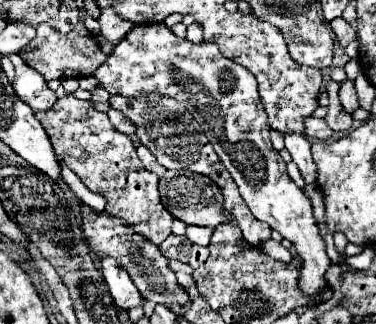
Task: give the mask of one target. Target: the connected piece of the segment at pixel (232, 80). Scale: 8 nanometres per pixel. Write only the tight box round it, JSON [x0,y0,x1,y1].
[95,23,331,293]

